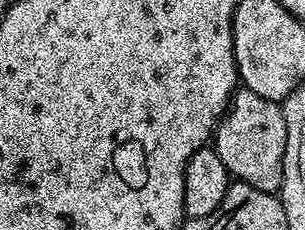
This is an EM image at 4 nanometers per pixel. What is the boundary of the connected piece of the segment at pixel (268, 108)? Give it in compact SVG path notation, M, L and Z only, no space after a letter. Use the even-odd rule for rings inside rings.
M240 88L231 98L213 134L213 147L217 155L221 155L221 163L225 163L232 178L249 183L249 187L257 187L257 191L278 194L283 188L286 146L287 128L282 104L261 99L261 95Z

